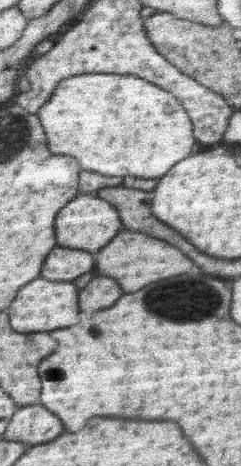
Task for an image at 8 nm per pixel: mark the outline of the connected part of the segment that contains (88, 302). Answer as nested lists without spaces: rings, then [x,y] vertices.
[[[96,277],[92,279],[82,291],[80,291],[80,309],[86,311],[98,311],[98,309],[106,309],[112,307],[116,303],[116,299],[122,297],[122,291],[116,283],[116,279],[110,277]]]

